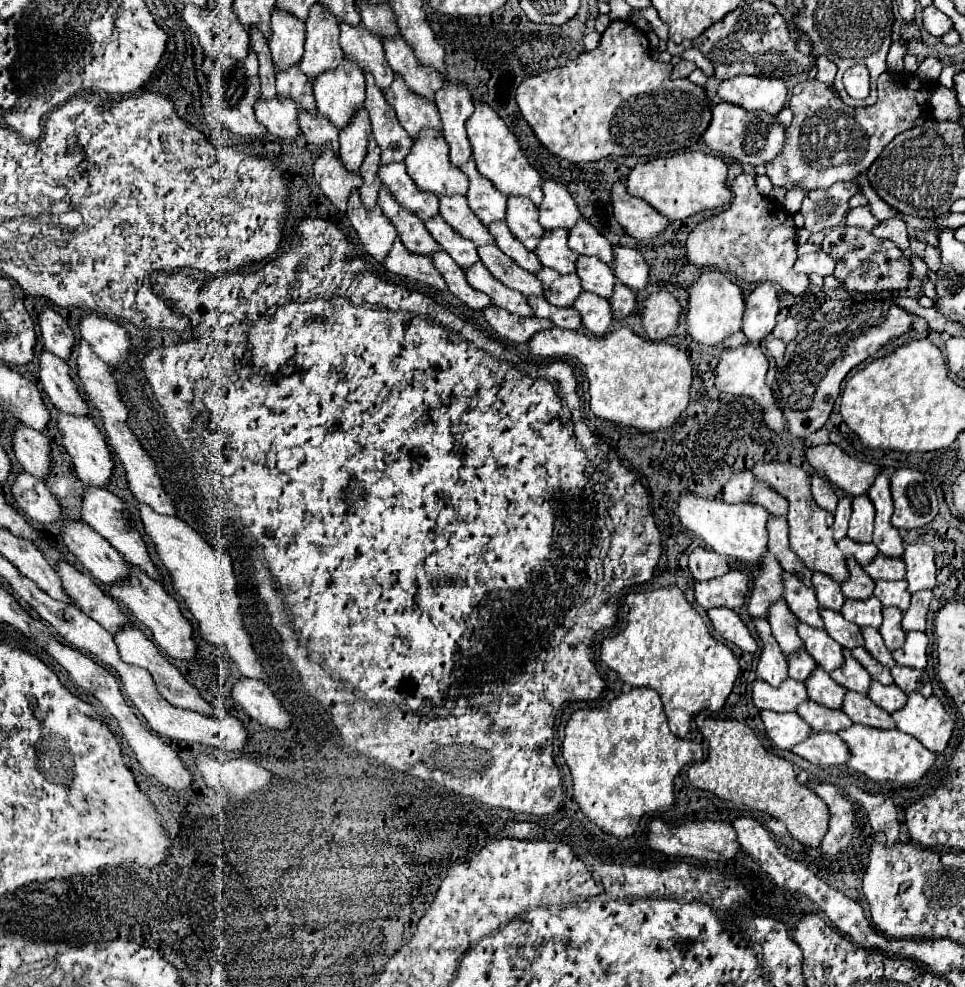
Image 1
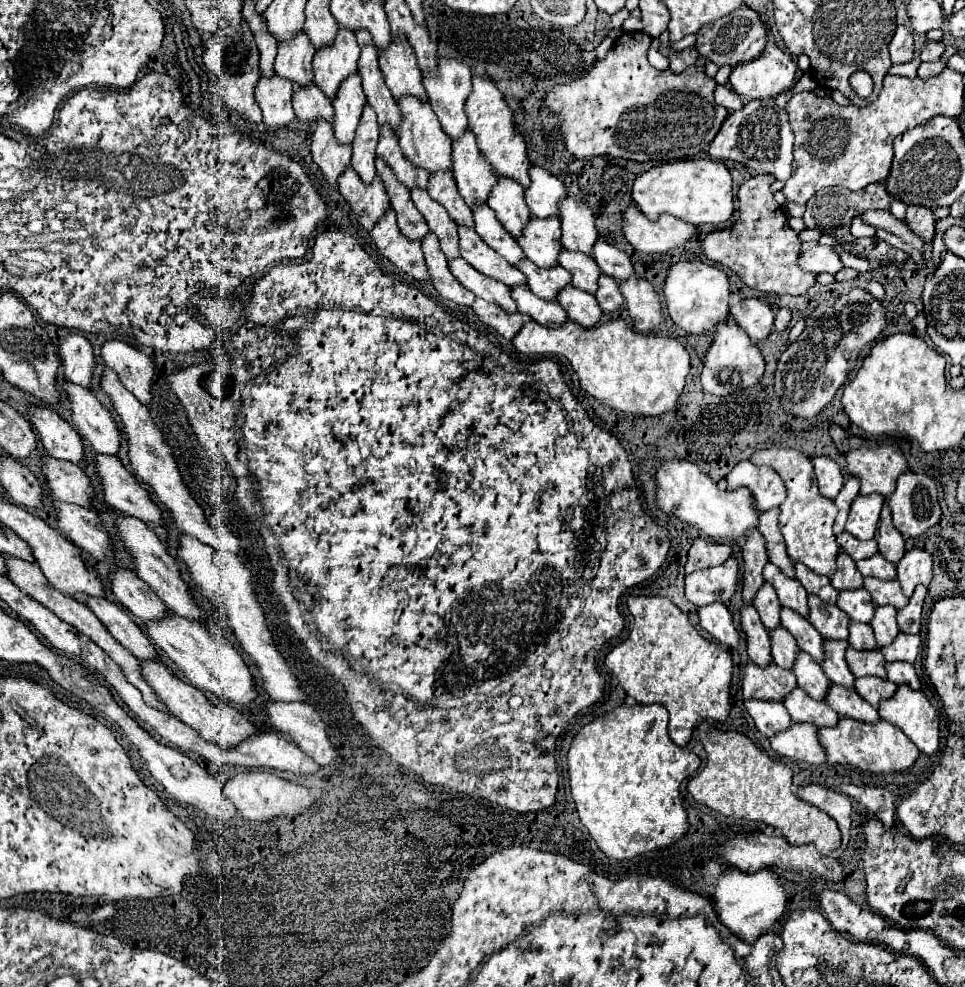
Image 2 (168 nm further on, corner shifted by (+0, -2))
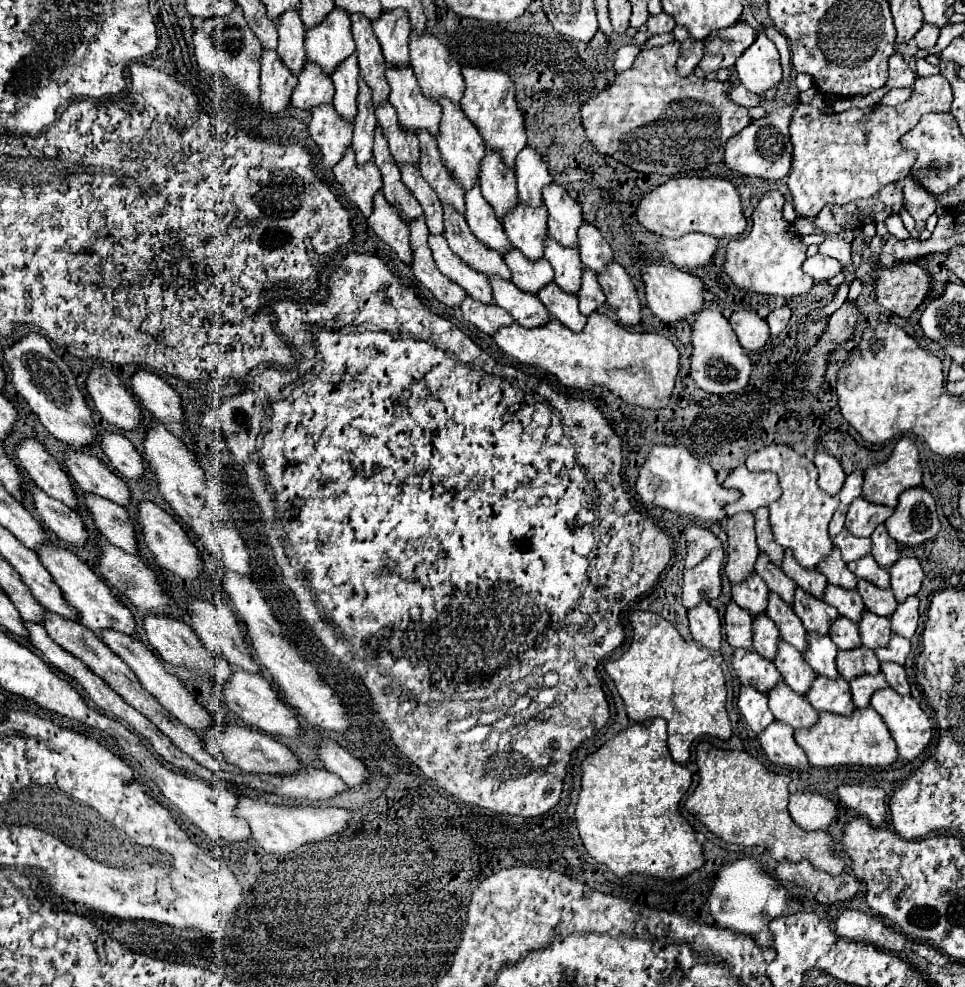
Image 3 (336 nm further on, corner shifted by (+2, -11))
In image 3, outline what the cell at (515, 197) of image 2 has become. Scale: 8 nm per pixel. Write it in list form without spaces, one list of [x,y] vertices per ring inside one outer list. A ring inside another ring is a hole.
[[[488,148],[480,162],[478,176],[480,176],[480,188],[484,198],[492,204],[496,216],[502,220],[508,208],[514,208],[518,202],[516,172],[504,164],[500,152]]]

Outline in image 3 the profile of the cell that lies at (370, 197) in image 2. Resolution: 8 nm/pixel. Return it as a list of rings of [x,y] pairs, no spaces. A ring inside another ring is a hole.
[[[348,146],[342,160],[332,168],[334,178],[342,184],[348,198],[358,204],[364,216],[372,212],[372,196],[382,188],[380,170],[368,160],[364,166],[356,164],[354,150]]]

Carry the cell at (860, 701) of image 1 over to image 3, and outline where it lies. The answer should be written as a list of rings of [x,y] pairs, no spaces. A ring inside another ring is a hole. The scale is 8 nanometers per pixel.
[[[816,676],[810,690],[806,692],[806,700],[820,712],[826,710],[826,712],[846,714],[846,716],[850,716],[854,712],[850,688],[842,676],[838,676],[838,678]]]

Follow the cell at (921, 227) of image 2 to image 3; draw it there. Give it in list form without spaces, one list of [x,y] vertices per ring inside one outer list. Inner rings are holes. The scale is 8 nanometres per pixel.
[[[912,176],[904,178],[904,204],[910,216],[916,220],[916,230],[926,226],[926,218],[934,214],[938,200],[926,188],[922,188]]]

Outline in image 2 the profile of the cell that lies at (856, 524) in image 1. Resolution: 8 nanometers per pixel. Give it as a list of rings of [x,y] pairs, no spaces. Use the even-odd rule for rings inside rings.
[[[858,495],[852,503],[852,511],[848,515],[846,531],[854,535],[856,539],[874,539],[880,509],[882,509],[884,497],[882,495]]]

